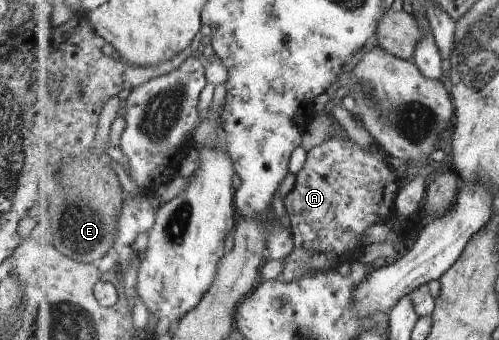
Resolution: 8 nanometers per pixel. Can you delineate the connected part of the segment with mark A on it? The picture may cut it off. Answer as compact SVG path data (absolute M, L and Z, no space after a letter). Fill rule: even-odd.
M340 134L336 136L336 138L331 138L324 142L324 144L316 146L316 148L312 148L312 150L307 151L306 162L304 162L304 166L299 170L297 174L297 185L294 187L294 190L283 198L284 206L286 208L286 213L290 218L292 231L295 240L295 249L294 252L284 260L283 271L277 277L280 282L292 282L294 280L302 280L306 274L310 274L310 272L326 272L329 269L336 269L342 262L348 262L350 264L354 262L349 262L348 258L350 256L355 256L356 260L358 257L364 254L363 248L364 245L364 236L366 236L366 230L370 228L370 226L374 226L374 224L383 224L392 217L392 212L395 212L395 200L398 196L399 190L401 189L398 184L399 178L394 174L394 164L390 162L391 154L388 154L378 141L370 142L370 146L360 146L360 144L356 144L354 140L350 140L348 138L348 134Z

